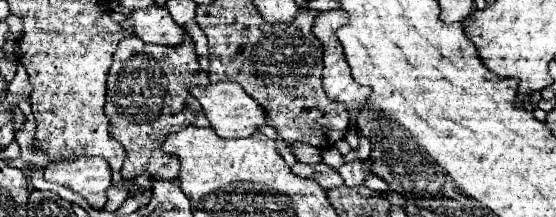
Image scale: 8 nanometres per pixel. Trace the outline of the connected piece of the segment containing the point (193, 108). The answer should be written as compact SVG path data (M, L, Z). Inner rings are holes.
M136 34L124 38L116 52L114 62L108 72L108 100L106 100L106 116L110 120L110 134L116 138L122 148L126 150L126 160L122 166L122 176L140 176L142 172L148 172L152 178L164 178L174 180L178 178L180 160L174 154L166 154L162 150L162 144L170 132L178 132L184 126L210 126L208 118L204 116L204 110L200 102L190 94L190 86L206 86L210 84L208 74L200 68L198 56L194 52L194 42L190 34L184 34L184 42L178 46L150 46L142 42Z

